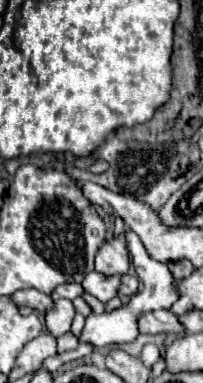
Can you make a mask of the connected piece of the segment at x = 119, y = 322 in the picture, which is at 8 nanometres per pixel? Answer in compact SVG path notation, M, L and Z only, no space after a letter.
M126 231L126 247L130 251L134 269L142 281L140 293L132 295L128 301L124 301L120 305L120 309L114 309L110 313L100 313L100 315L90 315L86 317L86 325L82 329L80 335L80 343L90 343L92 347L100 349L100 347L108 347L108 345L124 345L124 343L132 343L138 337L138 319L154 309L168 309L174 301L176 301L176 293L172 289L174 285L174 277L170 275L166 263L160 263L156 259L152 259L144 247L144 243L140 241L140 237L136 237L136 233Z

